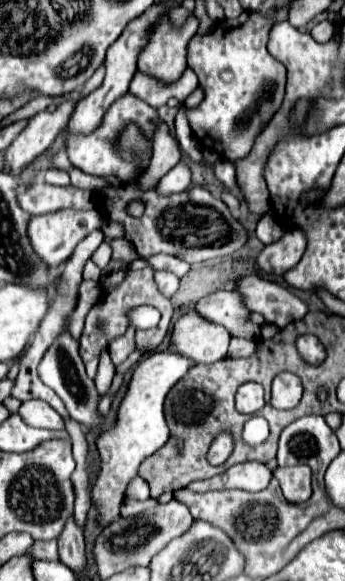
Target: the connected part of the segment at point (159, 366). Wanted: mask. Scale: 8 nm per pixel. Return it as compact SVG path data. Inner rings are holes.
M171 351L153 353L147 359L143 359L131 375L125 397L117 409L113 427L99 433L99 437L95 439L95 445L99 451L99 469L93 475L91 497L93 497L93 505L99 509L101 527L109 525L119 517L119 507L125 499L127 483L137 475L141 461L153 455L169 439L169 427L163 417L163 401L169 389L181 377L185 377L189 367L193 367L191 359Z

